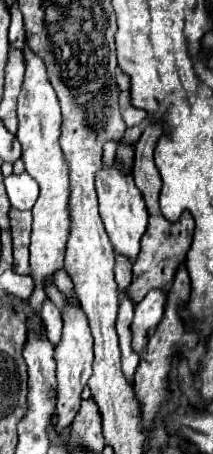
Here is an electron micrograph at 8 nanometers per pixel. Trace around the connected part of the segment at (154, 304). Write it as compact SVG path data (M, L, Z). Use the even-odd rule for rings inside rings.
M152 290L146 294L142 302L134 306L134 348L136 352L142 352L142 348L148 344L148 332L156 328L156 324L164 316L164 304L166 304L166 292Z

